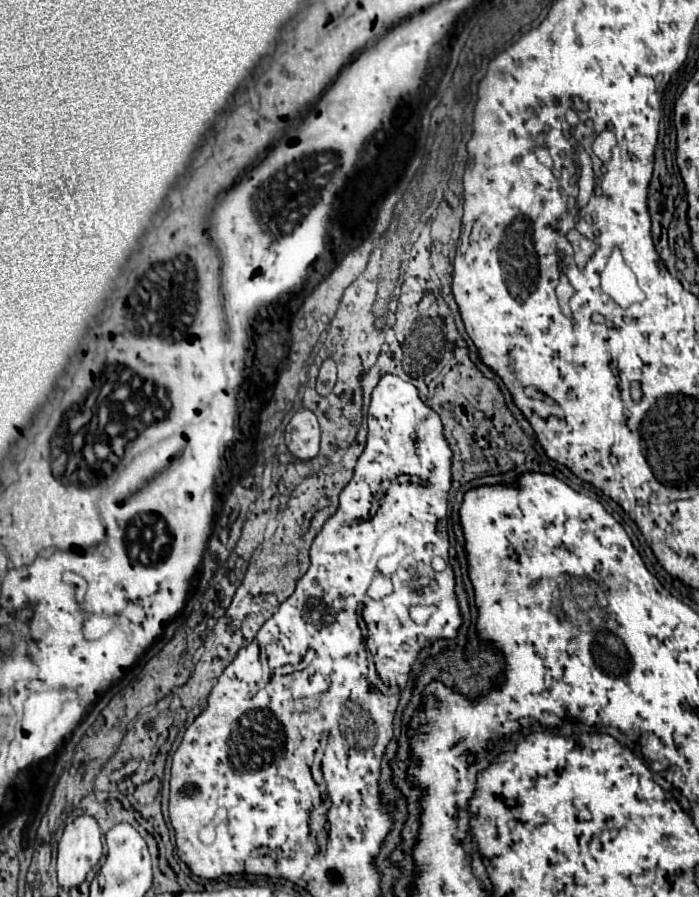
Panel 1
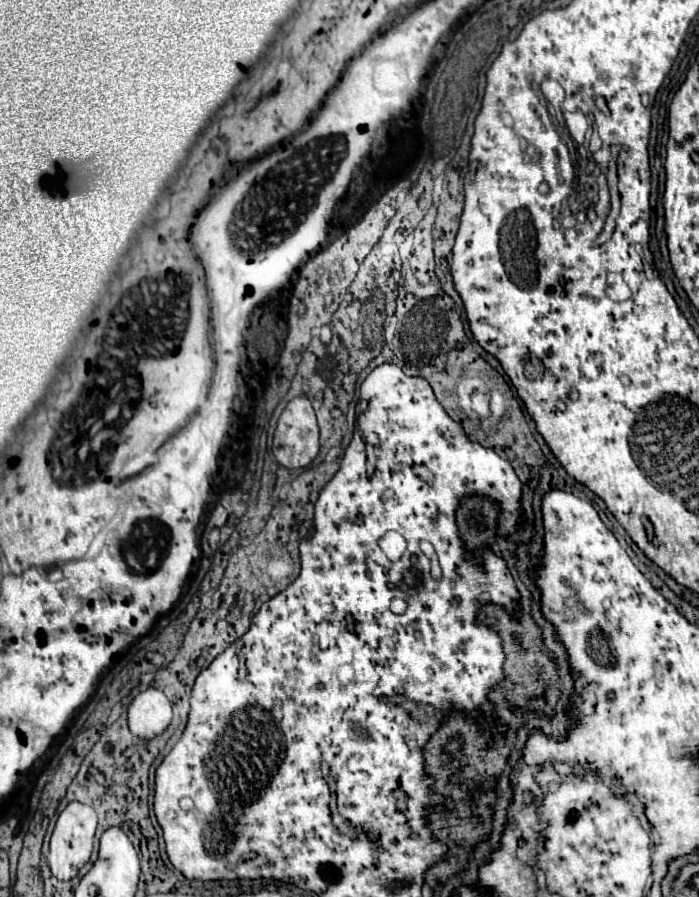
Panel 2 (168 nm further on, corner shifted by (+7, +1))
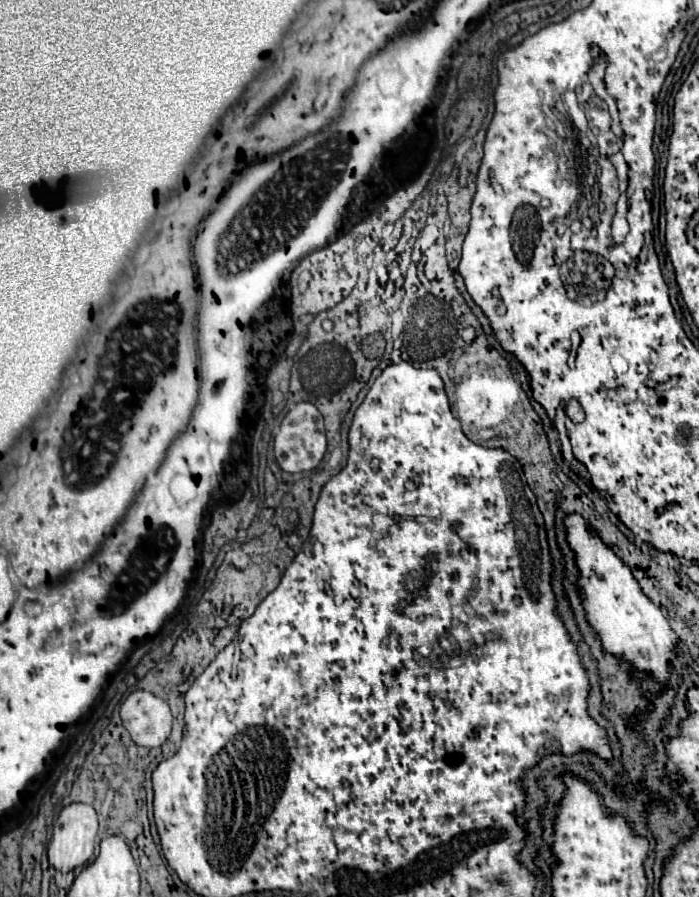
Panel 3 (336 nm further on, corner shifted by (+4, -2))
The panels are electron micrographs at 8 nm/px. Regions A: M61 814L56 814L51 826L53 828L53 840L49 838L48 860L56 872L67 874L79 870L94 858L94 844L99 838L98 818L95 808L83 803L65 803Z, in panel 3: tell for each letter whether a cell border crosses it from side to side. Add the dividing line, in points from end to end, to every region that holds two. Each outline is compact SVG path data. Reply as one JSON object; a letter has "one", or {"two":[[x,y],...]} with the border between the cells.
{"A":"one"}

